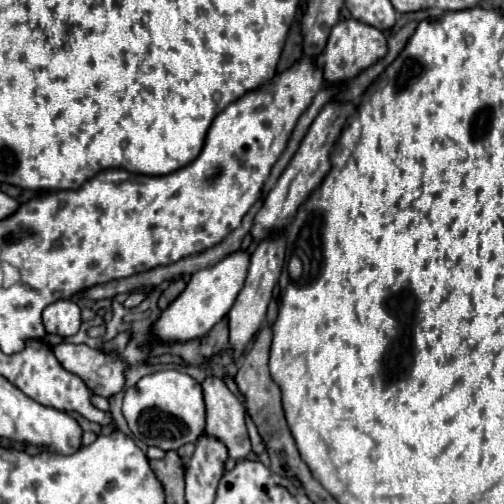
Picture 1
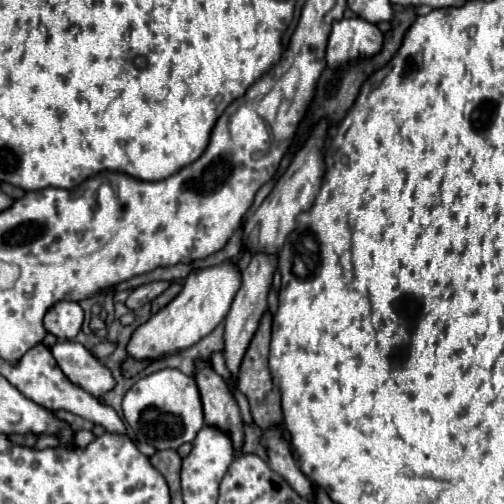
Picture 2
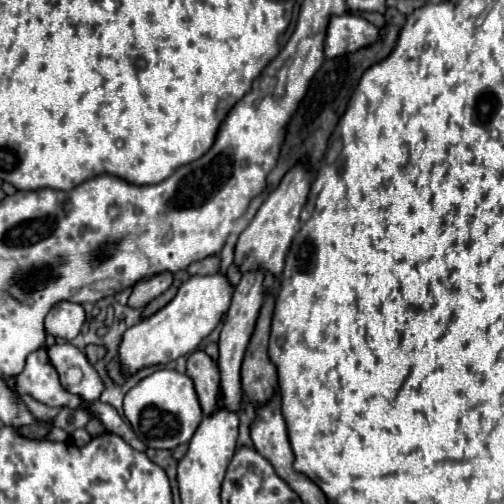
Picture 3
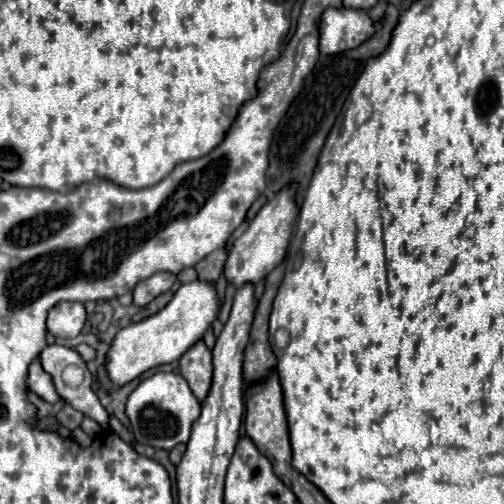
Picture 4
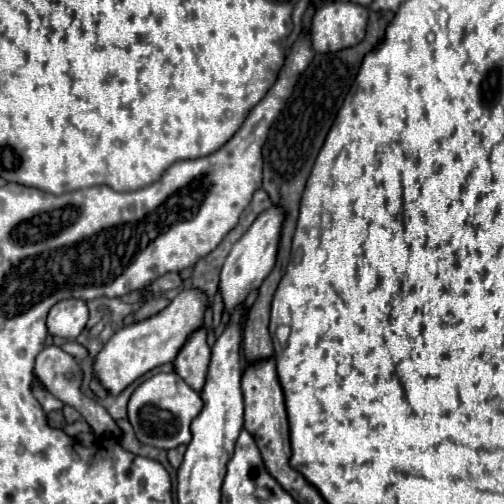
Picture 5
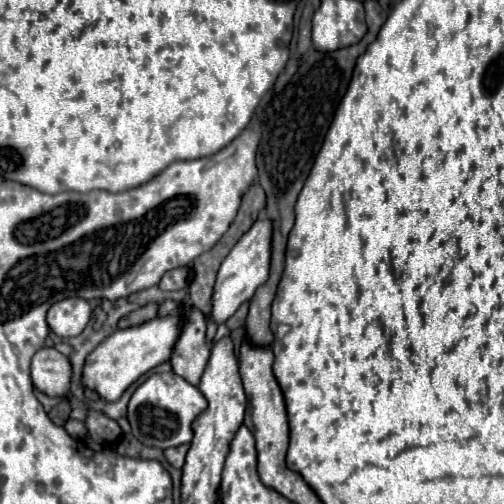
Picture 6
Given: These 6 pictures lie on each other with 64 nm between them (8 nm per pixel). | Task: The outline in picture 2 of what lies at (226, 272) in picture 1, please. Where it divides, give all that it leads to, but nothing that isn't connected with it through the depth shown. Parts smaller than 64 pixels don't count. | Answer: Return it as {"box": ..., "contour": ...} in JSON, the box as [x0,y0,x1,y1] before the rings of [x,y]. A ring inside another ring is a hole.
{"box":[128,262,242,360],"contour":[[[224,262],[220,266],[192,272],[186,278],[182,292],[134,332],[128,344],[128,354],[136,360],[144,360],[144,358],[156,360],[194,346],[224,320],[224,316],[230,310],[232,298],[240,288],[240,280],[242,276],[238,272],[238,266],[232,262]]]}

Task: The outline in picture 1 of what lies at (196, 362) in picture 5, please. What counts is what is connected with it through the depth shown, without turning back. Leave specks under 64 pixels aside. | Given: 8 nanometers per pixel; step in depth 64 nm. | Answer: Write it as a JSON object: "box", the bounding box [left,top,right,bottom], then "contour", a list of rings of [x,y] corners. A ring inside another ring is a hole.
{"box":[202,378,252,460],"contour":[[[206,378],[202,388],[208,416],[206,432],[226,446],[230,458],[244,460],[252,452],[244,406],[220,378]]]}

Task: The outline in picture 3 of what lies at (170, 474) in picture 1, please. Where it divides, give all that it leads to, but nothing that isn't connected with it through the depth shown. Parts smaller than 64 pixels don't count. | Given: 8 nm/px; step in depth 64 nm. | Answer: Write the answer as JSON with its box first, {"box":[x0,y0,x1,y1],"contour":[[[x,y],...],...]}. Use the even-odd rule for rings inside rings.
{"box":[146,450,176,472],"contour":[[[148,450],[146,452],[158,466],[162,466],[166,472],[176,472],[176,460],[172,458],[172,452],[160,452],[160,450]]]}

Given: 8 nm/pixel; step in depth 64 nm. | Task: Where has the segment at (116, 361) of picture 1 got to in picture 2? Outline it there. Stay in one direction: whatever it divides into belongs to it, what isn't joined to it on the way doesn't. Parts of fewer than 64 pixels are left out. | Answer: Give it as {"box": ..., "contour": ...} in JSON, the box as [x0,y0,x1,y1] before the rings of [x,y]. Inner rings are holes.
{"box":[52,340,116,396],"contour":[[[72,340],[58,342],[52,346],[52,354],[62,372],[92,396],[104,396],[114,390],[116,380],[112,372],[82,344]]]}

